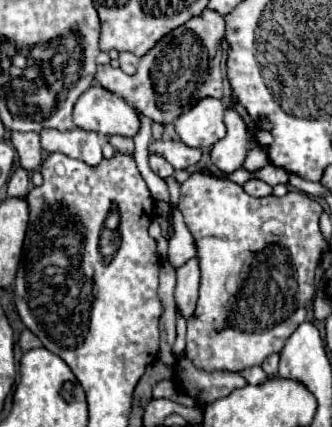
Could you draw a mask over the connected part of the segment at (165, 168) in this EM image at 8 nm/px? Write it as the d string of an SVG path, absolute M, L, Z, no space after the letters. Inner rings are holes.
M149 154L149 166L161 178L167 178L167 176L173 174L173 166L163 156L159 156L159 154Z

